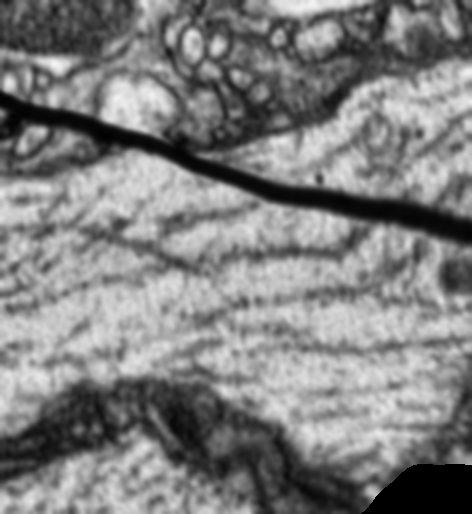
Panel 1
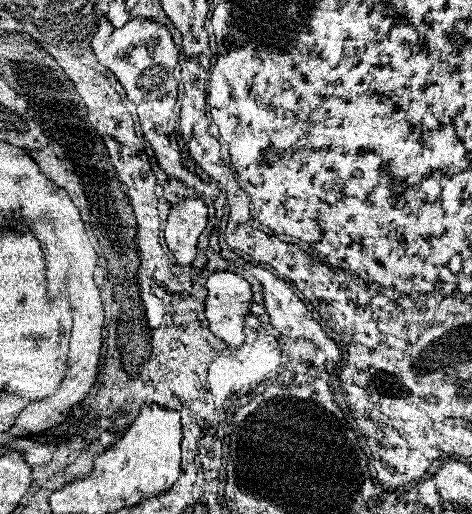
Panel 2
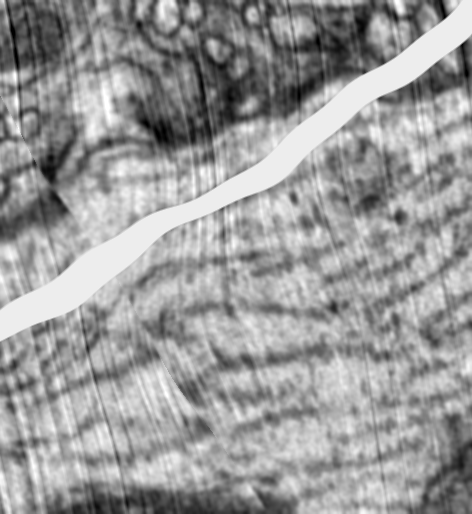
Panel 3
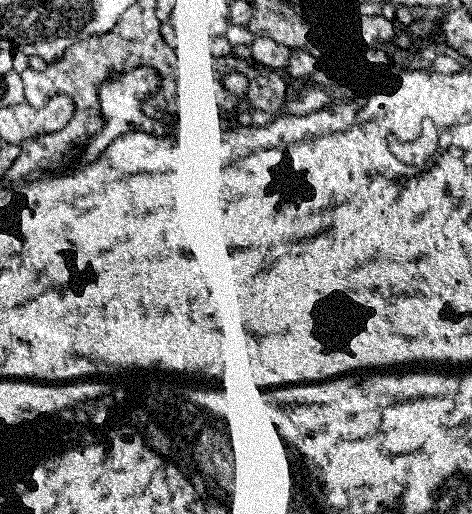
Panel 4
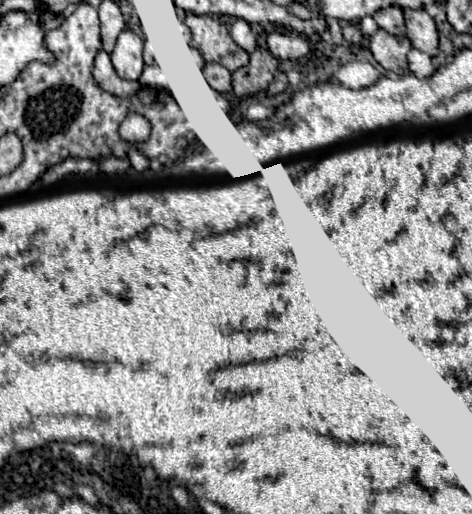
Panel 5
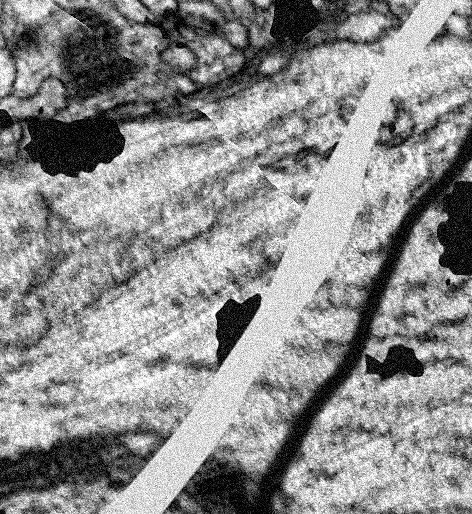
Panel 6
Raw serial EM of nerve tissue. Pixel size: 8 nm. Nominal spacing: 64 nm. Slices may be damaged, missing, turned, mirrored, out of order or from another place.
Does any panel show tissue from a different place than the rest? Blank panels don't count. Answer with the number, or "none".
2

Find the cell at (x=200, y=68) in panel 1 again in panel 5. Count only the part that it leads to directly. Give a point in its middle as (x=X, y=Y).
(x=151, y=76)

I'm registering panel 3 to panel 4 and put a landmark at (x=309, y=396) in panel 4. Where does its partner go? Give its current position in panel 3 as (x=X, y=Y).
(x=296, y=461)

